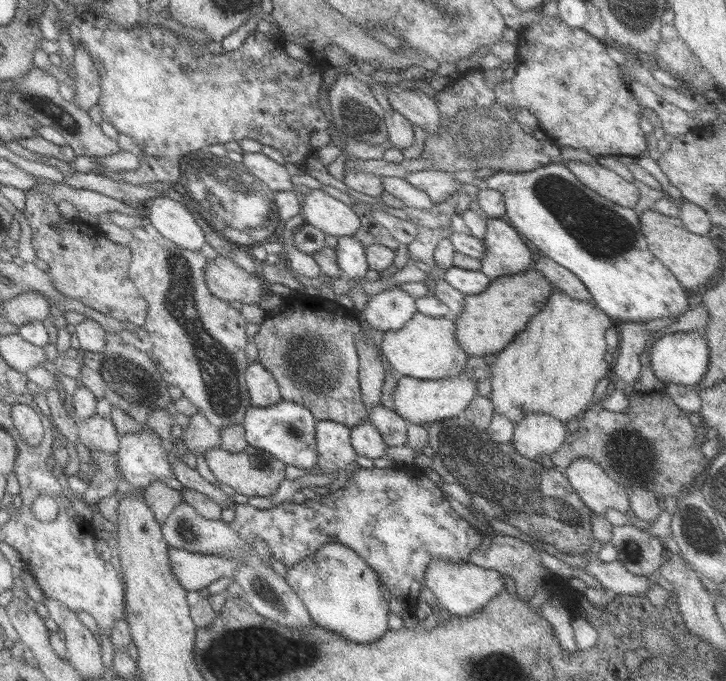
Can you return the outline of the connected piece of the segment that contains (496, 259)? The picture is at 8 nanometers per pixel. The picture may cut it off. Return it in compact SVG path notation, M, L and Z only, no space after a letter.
M488 218L486 222L480 271L493 281L504 275L515 275L532 268L532 254L520 234L502 219Z

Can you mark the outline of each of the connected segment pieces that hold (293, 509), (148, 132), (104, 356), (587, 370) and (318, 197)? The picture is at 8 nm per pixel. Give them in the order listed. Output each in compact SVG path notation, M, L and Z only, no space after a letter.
M394 466L387 468L378 468L372 467L368 468L358 468L353 473L350 474L350 479L347 480L347 483L329 495L322 495L320 499L312 500L306 499L302 504L295 503L294 501L285 501L280 504L277 504L275 507L270 509L256 509L252 505L248 503L244 503L242 505L236 504L233 508L235 512L234 520L232 522L227 522L227 525L243 538L243 542L245 542L245 546L251 546L254 542L254 538L262 538L264 542L268 544L268 550L270 551L271 556L274 556L278 562L282 562L285 566L294 566L298 564L298 561L301 561L303 558L310 556L312 553L316 552L319 547L321 541L327 542L336 542L338 544L342 544L344 546L350 547L356 554L361 555L361 557L368 563L368 566L379 574L379 580L383 582L386 586L388 586L388 590L390 590L390 594L394 598L398 598L400 602L402 602L402 608L404 610L413 612L417 608L418 604L418 594L420 594L420 590L424 588L425 585L425 572L427 571L427 566L431 564L431 560L444 560L445 562L464 562L468 563L469 556L471 556L470 552L472 548L466 545L466 530L467 530L467 522L465 519L460 517L452 507L450 507L450 503L447 501L447 496L444 495L440 487L433 482L428 477L416 478L414 476L409 476L407 473L401 471L401 467L396 468Z
M97 8L85 9L79 16L80 24L70 23L68 33L72 40L73 48L78 50L83 46L83 49L89 54L91 62L96 65L100 77L101 93L98 106L100 106L102 120L104 120L104 122L110 122L120 134L130 136L138 145L138 148L142 150L142 155L140 155L138 159L138 168L136 168L136 170L122 171L122 182L126 184L140 186L160 182L166 186L166 188L172 188L172 186L179 188L181 179L179 164L183 156L206 148L212 155L226 157L228 151L224 144L231 140L239 142L243 138L250 138L250 140L260 142L263 146L275 148L280 154L286 157L286 162L288 163L302 164L304 160L307 160L308 155L314 153L315 150L310 144L311 134L321 130L329 130L330 128L329 120L326 119L326 116L318 104L318 94L320 94L321 84L323 84L322 69L319 66L308 65L308 63L300 62L287 55L286 51L284 51L283 42L279 39L275 39L270 35L265 35L255 30L248 35L242 46L236 50L224 50L222 53L207 51L203 54L195 51L194 47L192 47L193 42L186 35L176 35L173 31L162 25L148 25L144 17L138 25L123 27L112 22L102 13L102 10L99 9L98 11Z
M108 333L106 346L102 352L83 351L80 384L94 393L97 400L106 398L112 407L120 407L144 425L150 412L164 409L172 401L168 393L168 384L159 372L154 375L144 370L144 354L135 346L125 343L120 333Z
M553 287L553 293L534 319L530 319L527 327L497 353L496 360L489 365L492 388L489 399L495 414L505 416L515 425L527 414L549 414L565 425L573 418L581 417L595 403L592 394L596 384L611 373L612 365L604 359L607 353L604 333L613 326L614 321L595 306L572 299Z
M310 190L301 196L300 216L309 226L337 239L354 235L360 229L360 219L346 204L320 190Z

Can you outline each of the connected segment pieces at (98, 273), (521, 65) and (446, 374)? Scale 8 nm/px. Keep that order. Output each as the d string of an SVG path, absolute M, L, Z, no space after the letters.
M33 188L25 191L25 210L23 212L27 222L29 222L30 228L32 230L32 246L34 248L36 257L38 257L42 262L48 264L48 271L44 271L51 276L51 282L54 283L54 286L67 298L72 298L73 300L78 300L82 305L87 308L92 308L94 311L100 312L105 316L110 316L115 320L118 320L118 327L120 333L133 334L136 332L143 323L146 321L148 304L143 296L139 293L139 290L135 287L135 284L128 277L128 266L131 262L131 251L127 248L126 245L119 245L110 240L107 240L104 232L97 225L91 225L90 223L79 222L76 218L67 218L60 214L57 208L57 204L54 201L42 194L40 191L35 191Z
M542 6L535 11L539 12L541 18L540 23L534 23L530 27L522 28L517 36L517 56L518 60L515 65L515 74L508 83L498 84L495 88L495 97L497 101L506 107L509 111L514 114L519 110L529 110L538 120L538 126L540 130L547 136L547 140L552 141L557 147L564 148L570 147L581 151L589 152L595 157L604 156L641 156L647 153L648 150L648 138L642 129L640 129L640 117L641 117L641 104L636 100L636 97L632 94L629 89L629 85L624 83L622 79L622 68L616 64L616 62L608 55L606 51L607 42L601 42L597 38L594 38L591 34L588 34L585 30L570 28L565 22L562 22L558 17L548 17L543 15Z
M416 312L400 330L384 332L379 347L397 376L440 379L458 376L466 369L469 354L458 344L452 318L433 318Z

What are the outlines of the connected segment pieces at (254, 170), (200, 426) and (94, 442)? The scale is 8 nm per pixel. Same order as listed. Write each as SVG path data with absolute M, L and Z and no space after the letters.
M243 153L243 158L242 164L245 170L272 192L293 190L292 178L285 166L281 166L262 153Z
M200 412L189 417L190 421L183 429L181 440L191 454L203 455L206 450L220 445L221 429L212 426Z
M94 414L91 417L80 419L76 423L78 442L84 444L89 450L116 454L121 436L110 416L102 417Z

